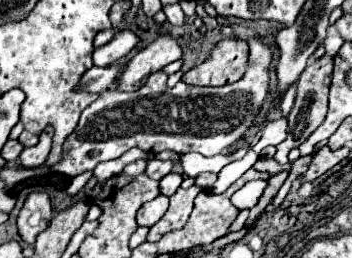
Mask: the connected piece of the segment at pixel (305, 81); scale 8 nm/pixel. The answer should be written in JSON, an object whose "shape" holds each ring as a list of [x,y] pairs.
{"shape":[[[323,55],[321,59],[317,59],[311,65],[307,65],[305,71],[301,73],[301,77],[297,81],[295,105],[293,105],[289,117],[287,117],[287,121],[289,121],[287,139],[277,145],[277,153],[275,153],[275,161],[277,163],[287,163],[289,151],[299,147],[323,123],[323,119],[327,115],[327,91],[329,91],[329,85],[331,85],[331,71],[333,71],[333,57]]]}

